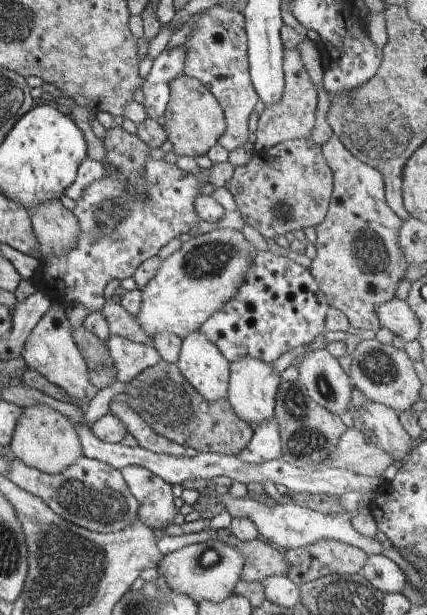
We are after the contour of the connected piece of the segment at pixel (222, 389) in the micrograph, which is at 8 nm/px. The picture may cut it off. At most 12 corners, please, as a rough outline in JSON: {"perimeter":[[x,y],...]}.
{"perimeter":[[203,332],[177,366],[207,403],[228,400],[230,362]]}

